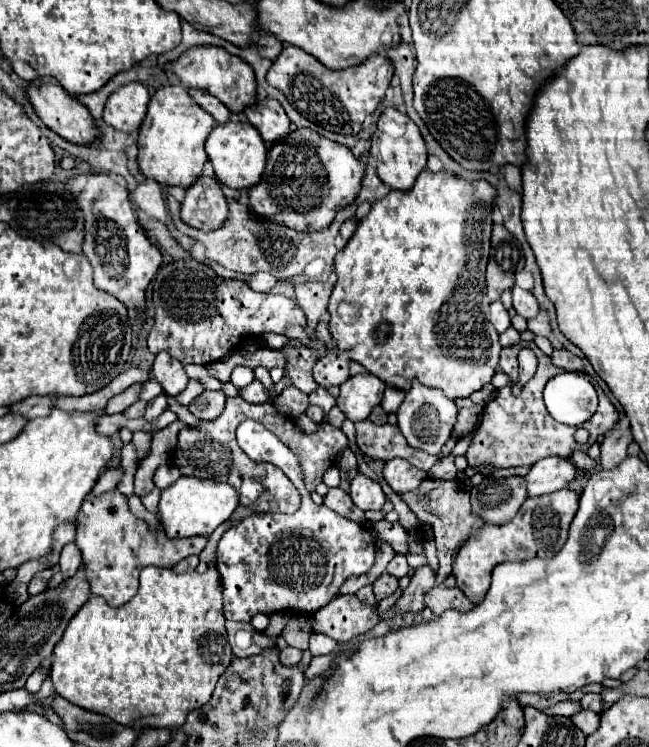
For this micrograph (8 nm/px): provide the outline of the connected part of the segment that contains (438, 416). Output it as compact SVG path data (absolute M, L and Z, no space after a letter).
M414 380L412 388L406 392L404 404L398 410L398 428L412 448L440 456L442 446L448 442L452 428L456 424L456 416L458 416L456 404L450 398L446 398L442 390L428 388L424 384L420 384L418 380Z

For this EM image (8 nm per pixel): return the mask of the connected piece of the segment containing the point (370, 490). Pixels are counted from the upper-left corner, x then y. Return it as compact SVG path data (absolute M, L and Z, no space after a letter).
M358 474L350 484L350 498L360 510L382 510L386 496L382 486L364 474Z

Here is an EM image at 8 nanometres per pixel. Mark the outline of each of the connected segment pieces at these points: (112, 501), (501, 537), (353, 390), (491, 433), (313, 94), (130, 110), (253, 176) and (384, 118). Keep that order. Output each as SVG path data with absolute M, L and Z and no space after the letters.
M118 488L96 498L88 496L78 512L76 544L82 550L92 594L106 598L110 606L122 606L136 594L142 568L148 565L172 568L186 556L200 554L206 546L206 540L208 538L204 536L168 538L163 528L155 533L155 530L128 510L126 496L120 494Z
M558 490L558 492L552 492L552 494L544 494L544 496L536 496L536 498L526 498L526 502L522 504L522 508L518 510L518 514L504 522L502 526L498 524L482 524L470 538L468 542L458 550L456 554L456 560L454 560L454 568L452 568L452 574L456 578L456 586L468 596L468 600L472 600L474 604L480 604L480 600L484 602L484 596L490 588L490 576L492 576L492 570L502 564L502 562L508 562L508 560L532 560L532 558L552 558L554 554L560 552L560 548L564 546L566 538L568 538L568 528L570 528L570 522L574 518L578 510L578 494L574 490Z
M362 372L354 378L348 378L340 386L340 396L336 398L336 404L348 420L360 422L366 420L372 408L382 402L384 390L386 384L380 378L372 376L370 372Z
M520 342L520 344L512 346L512 348L502 348L500 370L510 378L512 384L518 382L518 360L516 360L516 356L518 356L518 352L522 348L532 348L536 352L536 356L538 356L538 370L536 370L534 378L524 384L520 396L512 396L510 386L504 386L504 388L500 388L496 392L496 398L486 404L482 420L480 420L480 426L476 430L476 436L474 436L474 444L466 452L466 458L468 458L470 466L492 464L494 468L510 468L510 466L530 466L536 460L546 458L546 456L570 458L570 452L574 452L574 450L586 452L596 442L598 436L604 436L606 432L610 432L616 426L616 422L618 422L616 408L608 400L608 396L602 392L602 388L596 388L598 390L598 398L600 398L598 410L596 410L596 414L590 420L584 422L584 428L590 432L590 438L588 438L586 444L576 444L574 428L556 422L548 414L548 410L544 406L544 400L542 400L542 390L544 390L546 382L562 372L560 368L556 368L552 364L550 356L542 354L534 342Z
M284 46L280 56L274 60L268 70L268 84L278 88L286 100L292 104L296 112L300 112L306 120L320 124L330 124L330 132L356 136L362 130L362 122L368 114L372 114L384 98L386 88L390 86L394 74L392 62L382 54L370 54L360 66L344 68L344 70L328 70L314 56L306 54L296 46Z
M140 82L126 84L118 88L114 94L110 94L104 106L102 120L112 128L130 134L140 128L146 116L148 100L150 100L150 94L144 84Z
M228 120L224 124L218 124L208 140L206 140L206 154L208 160L214 166L216 172L216 180L220 180L220 184L228 186L228 188L252 188L260 182L262 172L266 168L266 144L262 140L262 136L258 134L258 130L248 124L246 120Z
M386 108L378 120L378 128L370 142L372 142L370 154L378 162L380 180L392 190L408 192L414 186L414 180L418 178L418 174L426 168L426 156L428 156L426 144L424 144L424 138L418 126L406 114L398 112L396 108Z

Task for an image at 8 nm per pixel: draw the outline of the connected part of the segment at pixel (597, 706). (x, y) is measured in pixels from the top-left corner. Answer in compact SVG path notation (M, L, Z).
M584 694L580 700L580 706L584 710L592 710L596 714L602 712L602 696L600 694Z

